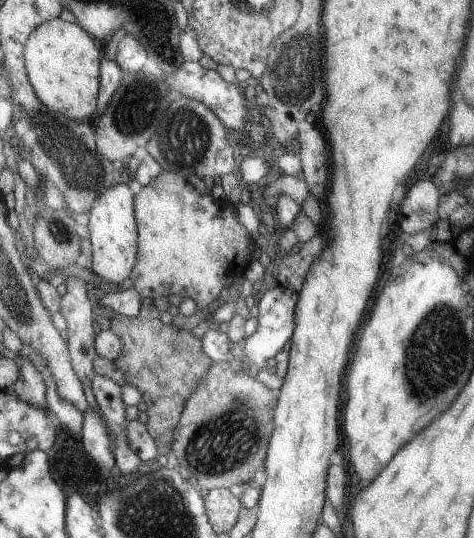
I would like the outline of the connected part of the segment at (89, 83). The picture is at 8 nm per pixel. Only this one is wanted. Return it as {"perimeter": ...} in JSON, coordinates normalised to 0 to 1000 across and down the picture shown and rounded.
{"perimeter":[[[127,32],[91,39],[53,80],[53,123],[61,152],[80,184],[105,204],[156,225],[194,227],[207,182],[207,145],[213,145],[215,97],[198,74],[162,43],[137,41]]]}

